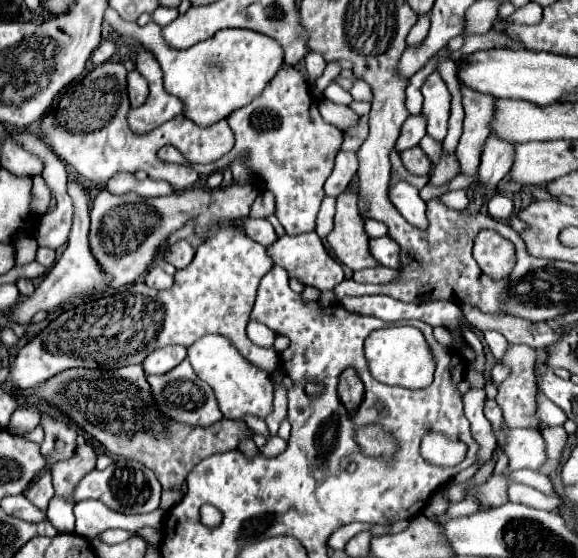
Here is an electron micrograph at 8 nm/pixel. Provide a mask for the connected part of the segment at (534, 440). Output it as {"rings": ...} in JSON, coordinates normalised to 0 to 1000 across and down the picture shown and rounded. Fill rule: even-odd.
{"rings":[[[884,767],[877,774],[884,785],[874,799],[881,817],[881,842],[894,839],[929,839],[929,828],[943,828],[943,792],[933,774],[915,767]]]}

